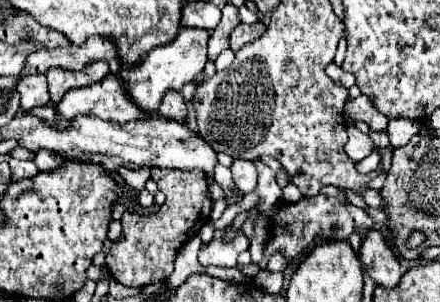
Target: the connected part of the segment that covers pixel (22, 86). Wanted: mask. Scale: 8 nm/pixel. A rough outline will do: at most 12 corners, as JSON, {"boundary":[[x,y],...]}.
{"boundary":[[45,75],[23,77],[17,85],[21,109],[51,101]]}

